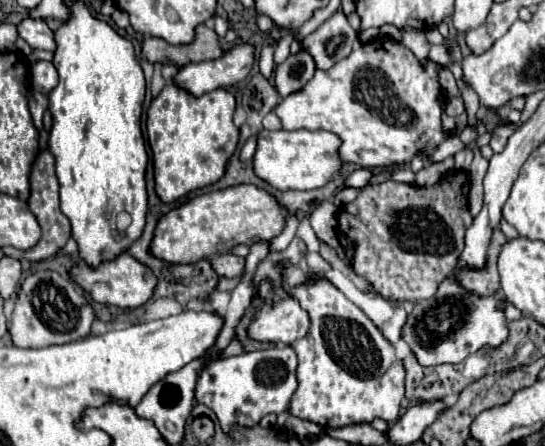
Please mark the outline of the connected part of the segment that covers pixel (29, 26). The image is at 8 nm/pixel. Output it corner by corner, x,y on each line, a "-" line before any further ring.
24,18
16,24
18,36
24,38
34,50
50,50
54,52
54,32
48,28
44,20

